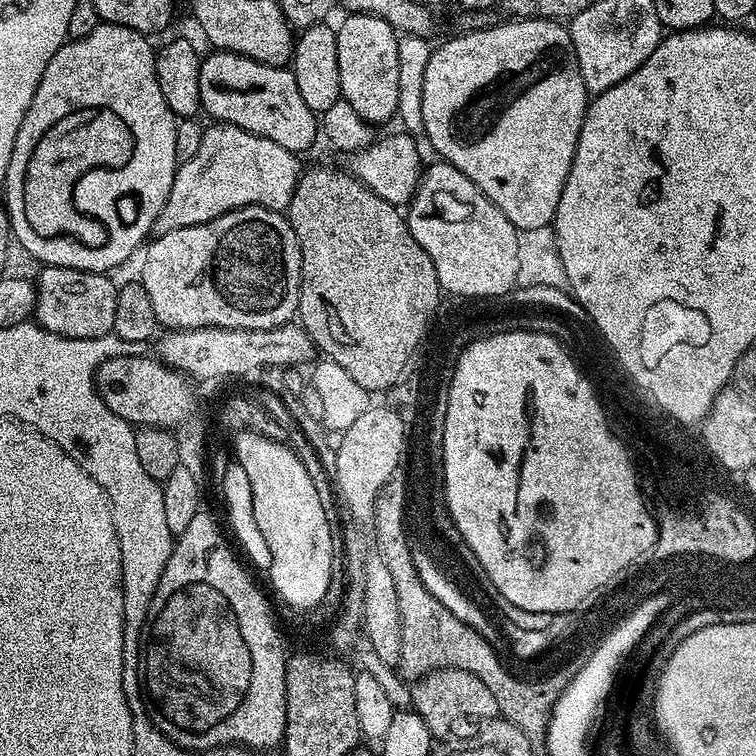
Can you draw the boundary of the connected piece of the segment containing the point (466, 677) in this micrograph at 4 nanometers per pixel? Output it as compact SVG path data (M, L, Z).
M438 668L427 672L411 685L411 689L412 708L436 738L450 731L460 718L476 718L486 722L500 716L498 702L494 700L494 694L486 690L486 682L461 668Z

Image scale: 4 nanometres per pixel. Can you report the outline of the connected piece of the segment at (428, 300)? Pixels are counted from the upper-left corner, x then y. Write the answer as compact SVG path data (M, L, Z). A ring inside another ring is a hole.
M312 168L309 172L307 169L296 183L286 209L300 247L298 320L327 359L342 366L369 394L380 394L399 383L399 375L407 367L405 360L414 354L414 346L425 343L424 335L440 304L442 289L430 254L410 234L405 213L340 168Z

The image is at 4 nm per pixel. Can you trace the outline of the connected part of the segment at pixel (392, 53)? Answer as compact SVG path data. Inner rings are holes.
M348 14L336 28L338 42L338 74L340 75L340 94L350 102L358 114L370 125L379 126L396 116L398 106L398 33L382 18Z

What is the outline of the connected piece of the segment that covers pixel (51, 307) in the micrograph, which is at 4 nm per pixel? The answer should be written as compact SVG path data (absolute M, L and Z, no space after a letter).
M45 265L36 278L37 324L51 333L72 338L104 338L111 335L117 306L116 282L99 272L79 271L77 268Z

